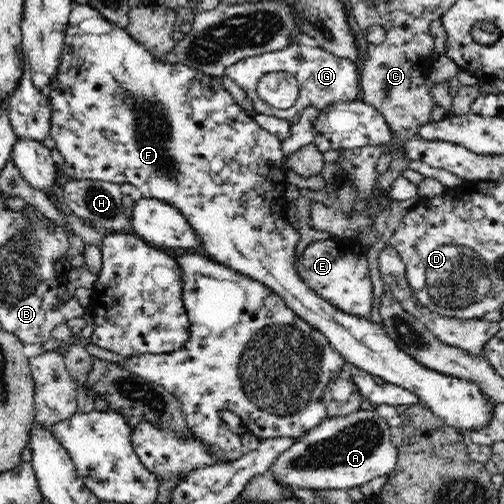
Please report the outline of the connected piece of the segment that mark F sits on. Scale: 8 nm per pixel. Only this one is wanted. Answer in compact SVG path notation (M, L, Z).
M73 4L72 12L69 14L68 26L65 32L63 55L60 66L58 67L55 79L51 82L47 96L52 109L51 112L51 131L50 135L55 140L56 146L64 157L65 161L60 167L61 176L63 179L74 180L96 180L118 184L119 186L128 183L134 185L140 192L143 198L152 198L170 204L180 210L180 213L186 218L188 224L194 228L196 237L200 238L202 252L208 257L211 257L220 264L229 266L232 270L249 276L254 280L259 280L262 284L271 288L284 302L288 308L292 309L296 316L312 325L312 328L319 330L327 338L332 348L335 348L340 356L348 365L353 365L372 376L379 376L386 383L394 384L405 388L415 394L422 404L431 410L434 417L438 419L440 425L447 429L456 431L480 431L491 422L491 414L496 402L487 396L486 392L482 392L479 384L472 380L462 380L458 376L448 376L447 373L436 372L436 369L426 368L420 361L414 360L408 353L400 350L398 345L392 340L383 326L379 326L370 320L370 318L360 318L358 316L348 315L346 312L340 311L338 308L328 304L320 295L316 294L304 281L300 278L300 273L296 270L296 248L298 241L301 238L299 230L295 230L289 222L286 222L286 213L288 201L285 196L286 186L288 181L286 174L290 170L286 167L282 160L281 140L275 137L271 132L265 131L260 125L236 103L236 100L224 89L220 77L204 74L202 71L190 69L185 64L180 62L175 64L164 63L156 58L152 53L148 52L144 45L139 41L134 40L127 29L120 28L112 21L106 20L105 15L101 10L95 9L88 4Z

